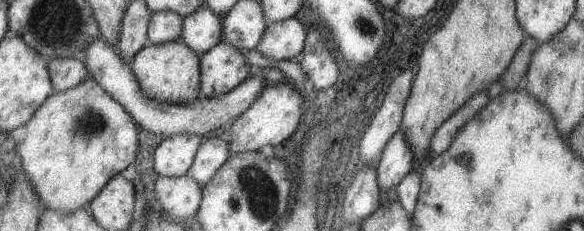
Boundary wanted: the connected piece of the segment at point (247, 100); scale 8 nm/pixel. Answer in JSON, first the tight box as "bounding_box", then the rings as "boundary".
{"bounding_box":[83,38,266,137],"boundary":[[[93,38],[86,45],[83,63],[88,76],[92,77],[94,82],[99,84],[112,100],[115,100],[129,113],[136,125],[163,137],[188,133],[193,135],[208,134],[211,130],[220,128],[222,124],[234,120],[241,112],[244,112],[252,104],[261,88],[266,86],[259,77],[250,74],[236,88],[224,94],[211,97],[200,96],[186,104],[172,104],[147,97],[140,88],[129,64],[124,62],[113,46],[104,39]]]}

